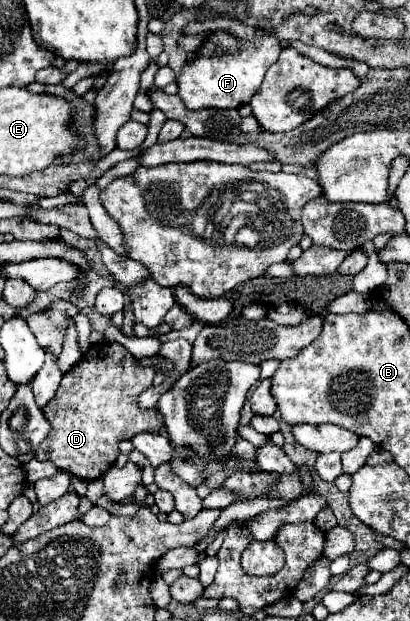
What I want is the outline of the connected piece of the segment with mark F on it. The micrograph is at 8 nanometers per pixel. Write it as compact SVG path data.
M225 31L211 33L199 47L193 63L185 63L179 77L179 95L187 109L233 109L247 105L263 83L267 69L277 61L281 49L275 35L259 35L257 43L233 37Z

